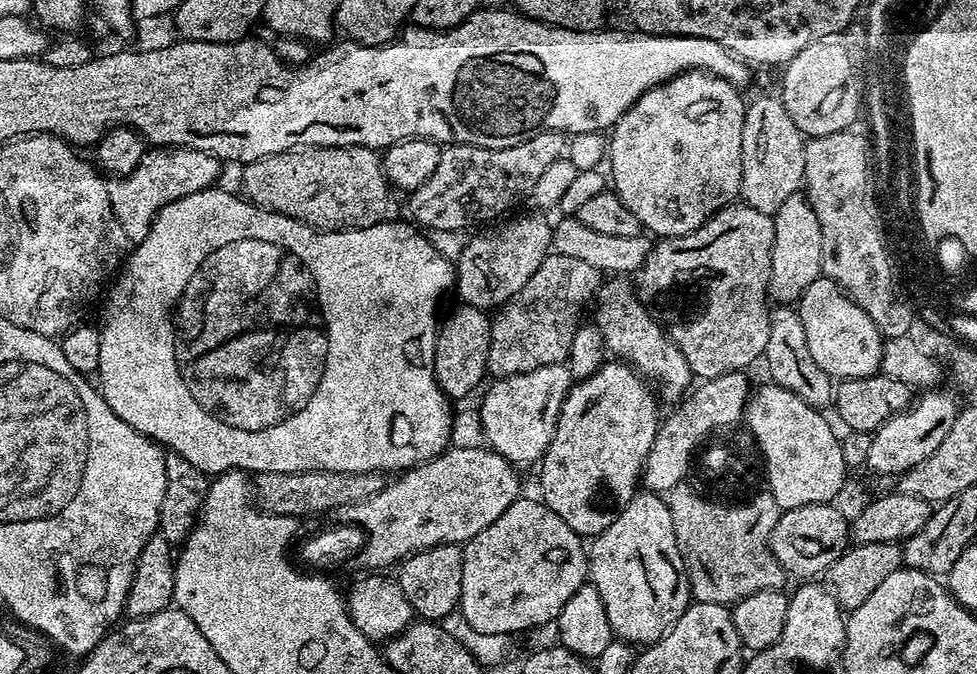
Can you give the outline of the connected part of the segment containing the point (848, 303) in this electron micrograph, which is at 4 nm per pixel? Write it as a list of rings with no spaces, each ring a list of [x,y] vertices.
[[[821,274],[806,286],[798,301],[798,311],[802,327],[806,329],[806,346],[810,346],[814,362],[818,362],[828,376],[849,380],[875,376],[880,372],[885,337],[880,335],[870,314],[855,304],[830,277]]]

